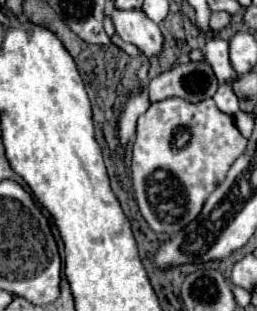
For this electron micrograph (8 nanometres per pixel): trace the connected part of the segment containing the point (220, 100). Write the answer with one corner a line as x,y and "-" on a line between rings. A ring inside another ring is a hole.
220,84
216,96
214,96
214,102
218,106
220,112
226,112
230,116
236,116
240,112
240,106
238,106
238,98
234,96
232,88
226,86
226,84

